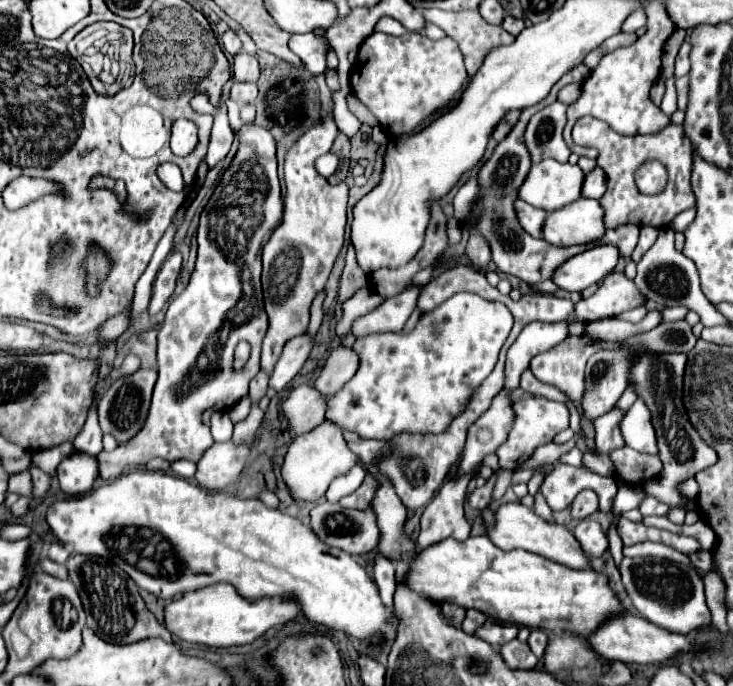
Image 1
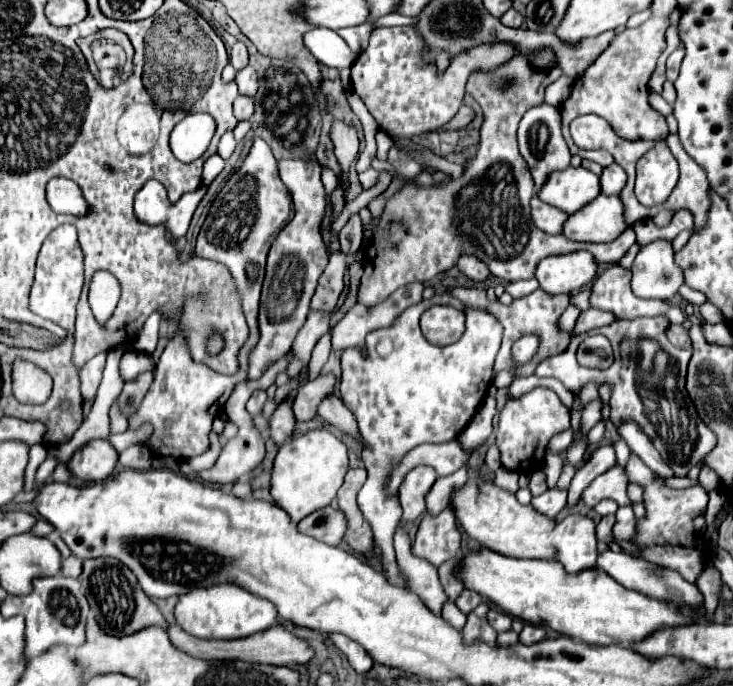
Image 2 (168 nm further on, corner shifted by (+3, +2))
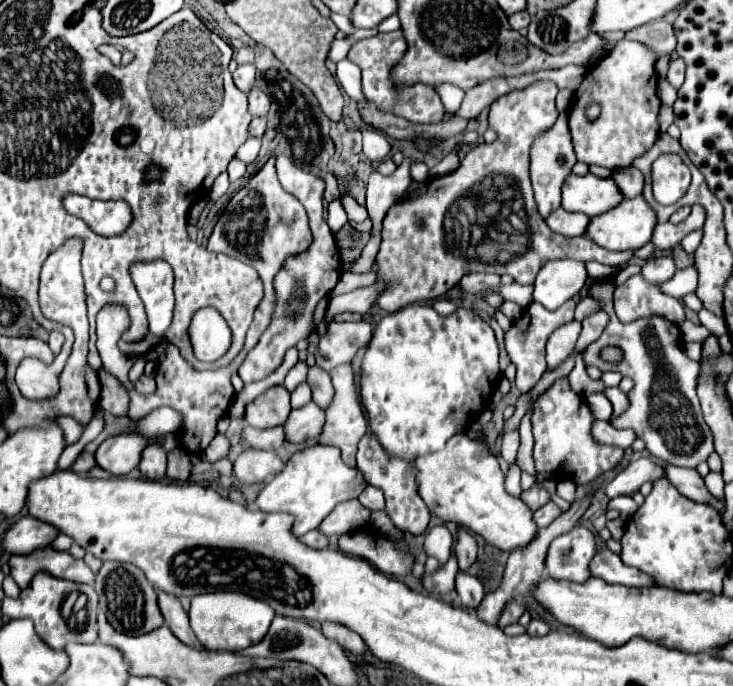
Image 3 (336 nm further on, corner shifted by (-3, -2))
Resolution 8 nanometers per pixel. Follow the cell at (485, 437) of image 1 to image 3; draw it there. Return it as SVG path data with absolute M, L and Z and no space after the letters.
M433 527L426 534L424 550L428 556L438 558L443 566L450 557L452 543L452 535L446 527Z

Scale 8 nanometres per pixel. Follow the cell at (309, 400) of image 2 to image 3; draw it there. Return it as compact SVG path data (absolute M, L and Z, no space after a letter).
M312 401L300 409L292 409L288 421L284 423L284 439L294 445L314 441L320 435L322 425L324 425L324 411Z

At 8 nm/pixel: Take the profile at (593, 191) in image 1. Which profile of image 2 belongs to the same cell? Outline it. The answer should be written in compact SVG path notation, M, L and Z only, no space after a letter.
M612 163L602 169L600 181L602 181L602 195L618 195L626 183L626 173L620 165Z

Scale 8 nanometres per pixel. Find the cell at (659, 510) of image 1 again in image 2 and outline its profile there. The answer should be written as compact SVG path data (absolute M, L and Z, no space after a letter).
M634 453L630 455L630 461L626 465L626 475L630 481L640 483L644 487L646 517L638 521L638 537L634 541L646 545L648 549L636 555L646 557L656 565L676 569L686 581L694 583L702 571L702 559L708 555L708 547L706 547L706 541L694 531L692 519L700 515L702 509L706 509L708 493L700 485L680 489L680 491L664 487L662 479L654 479L654 473Z

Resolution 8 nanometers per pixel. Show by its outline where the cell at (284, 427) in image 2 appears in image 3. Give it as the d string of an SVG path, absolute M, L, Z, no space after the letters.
M246 425L240 431L240 437L246 443L246 447L252 447L252 449L280 449L284 445L284 429L282 427L260 431L260 429Z

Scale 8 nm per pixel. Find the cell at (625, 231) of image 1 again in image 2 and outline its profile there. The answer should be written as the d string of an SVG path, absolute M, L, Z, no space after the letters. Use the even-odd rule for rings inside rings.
M506 43L506 45L516 49L516 55L510 61L506 61L504 65L500 65L488 73L474 71L474 73L470 73L468 83L466 83L466 91L478 101L478 105L484 111L484 125L480 129L478 155L472 161L468 161L466 173L458 181L450 181L442 189L408 183L388 199L382 217L384 219L398 219L400 217L402 221L406 221L406 237L402 239L398 249L386 249L386 245L382 245L382 241L380 241L380 245L376 247L376 253L372 253L372 257L370 257L370 251L366 253L364 275L362 275L360 293L358 293L360 303L372 307L372 305L382 303L390 293L394 293L402 285L408 285L414 281L424 283L424 281L432 279L434 275L454 267L462 253L476 255L480 261L484 261L488 265L492 275L496 275L500 279L508 279L508 281L518 281L518 279L532 279L534 269L538 267L538 261L542 261L544 257L550 257L550 255L562 255L562 253L572 253L572 251L584 249L584 251L590 251L598 259L598 263L618 263L620 257L636 243L636 233L632 227L624 229L610 243L574 243L574 241L566 239L564 235L552 235L550 237L550 235L542 233L540 229L536 229L536 225L532 223L528 201L534 195L534 181L532 181L532 175L528 171L526 161L522 161L522 155L518 151L516 129L518 129L520 119L524 117L524 113L530 107L544 103L544 89L550 83L554 83L558 77L562 77L562 67L556 65L556 67L546 69L546 71L540 71L540 69L530 71L526 57L522 53L518 53L522 47L514 45L514 43ZM506 75L510 75L510 79L516 81L516 85L512 85L510 93L494 89L494 85L500 85L500 81L506 79Z

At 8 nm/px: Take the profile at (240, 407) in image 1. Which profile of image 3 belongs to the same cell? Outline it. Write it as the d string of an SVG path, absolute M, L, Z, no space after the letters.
M217 434L204 452L204 461L214 463L227 455L230 451L230 442L221 434Z

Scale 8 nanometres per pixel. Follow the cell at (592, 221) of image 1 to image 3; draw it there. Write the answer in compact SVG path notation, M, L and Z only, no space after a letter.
M636 197L636 199L624 199L616 209L610 209L608 213L602 213L600 217L592 217L586 235L594 243L610 251L626 251L626 249L634 251L652 239L652 229L656 229L656 225L658 225L656 213L650 209L644 197Z

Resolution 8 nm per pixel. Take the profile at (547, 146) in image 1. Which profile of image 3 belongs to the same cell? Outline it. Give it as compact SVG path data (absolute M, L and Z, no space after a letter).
M560 113L556 125L540 135L536 143L532 145L532 161L530 161L530 175L532 175L532 189L534 189L534 199L538 213L542 219L546 219L552 211L560 207L560 187L564 177L572 171L572 165L576 163L576 155L572 149L572 135L568 133L568 115Z

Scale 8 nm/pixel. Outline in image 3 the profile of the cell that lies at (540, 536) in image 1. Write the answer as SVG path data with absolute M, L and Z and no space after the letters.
M458 433L444 449L430 453L428 457L418 457L414 467L418 469L418 493L430 513L440 519L464 525L482 535L490 545L504 551L524 547L536 535L538 527L532 519L532 511L522 499L512 497L504 489L504 473L500 471L498 459L482 441Z

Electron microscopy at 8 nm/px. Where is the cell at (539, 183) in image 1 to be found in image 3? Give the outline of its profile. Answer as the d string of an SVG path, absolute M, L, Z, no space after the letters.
M570 173L562 185L562 207L588 217L596 217L608 209L614 209L622 199L624 195L612 177L602 179L592 173L580 177Z

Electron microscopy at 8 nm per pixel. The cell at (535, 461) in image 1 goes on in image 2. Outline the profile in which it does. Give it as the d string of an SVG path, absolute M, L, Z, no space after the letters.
M588 383L580 393L580 403L583 407L595 397L599 396L599 385L596 383Z

